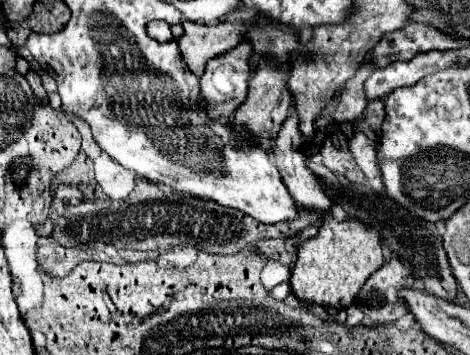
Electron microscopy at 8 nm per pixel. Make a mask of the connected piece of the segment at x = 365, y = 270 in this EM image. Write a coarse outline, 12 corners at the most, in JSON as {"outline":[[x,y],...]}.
{"outline":[[329,214],[299,248],[293,294],[347,308],[381,268],[381,236]]}

